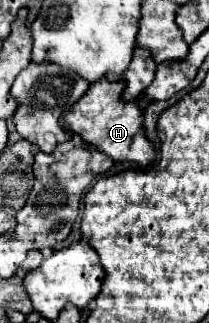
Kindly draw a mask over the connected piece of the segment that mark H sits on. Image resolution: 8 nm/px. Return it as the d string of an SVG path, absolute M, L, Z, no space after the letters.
M105 77L90 85L86 93L65 115L65 127L81 135L83 141L97 147L101 153L109 155L115 161L135 161L147 167L155 161L155 147L145 137L143 109L139 108L138 100L124 102L120 98L124 87L123 80L110 82Z

